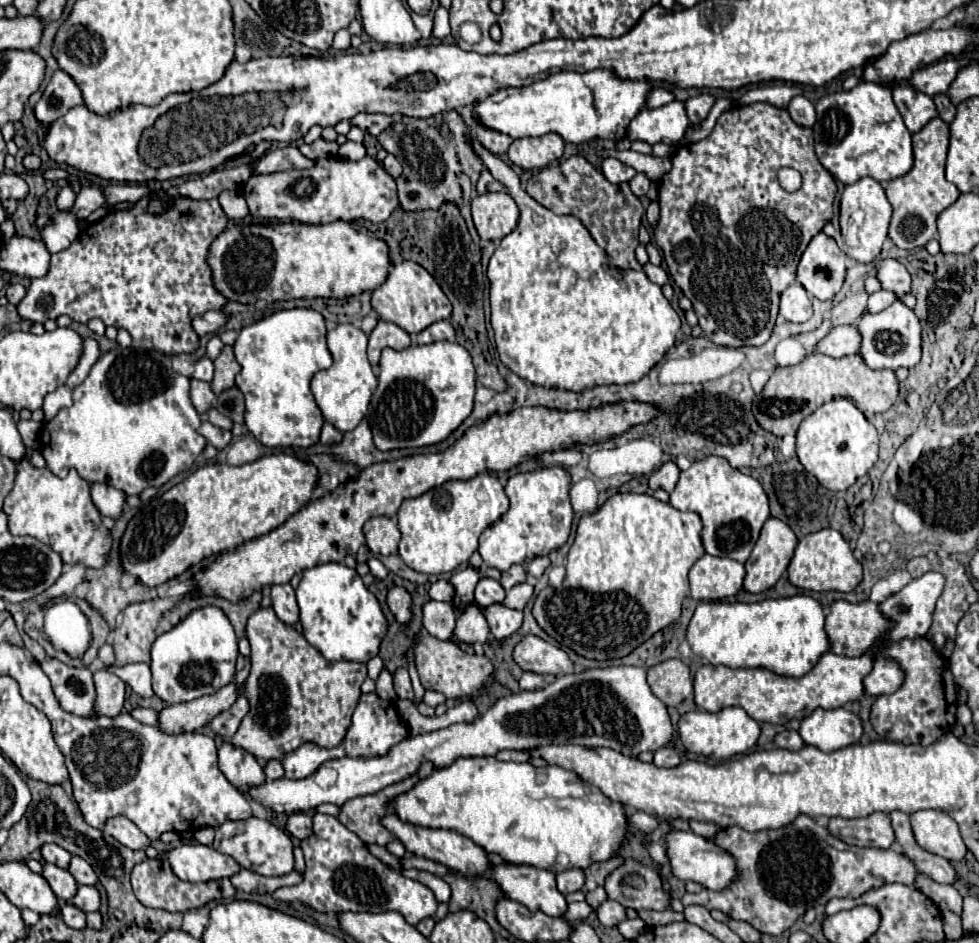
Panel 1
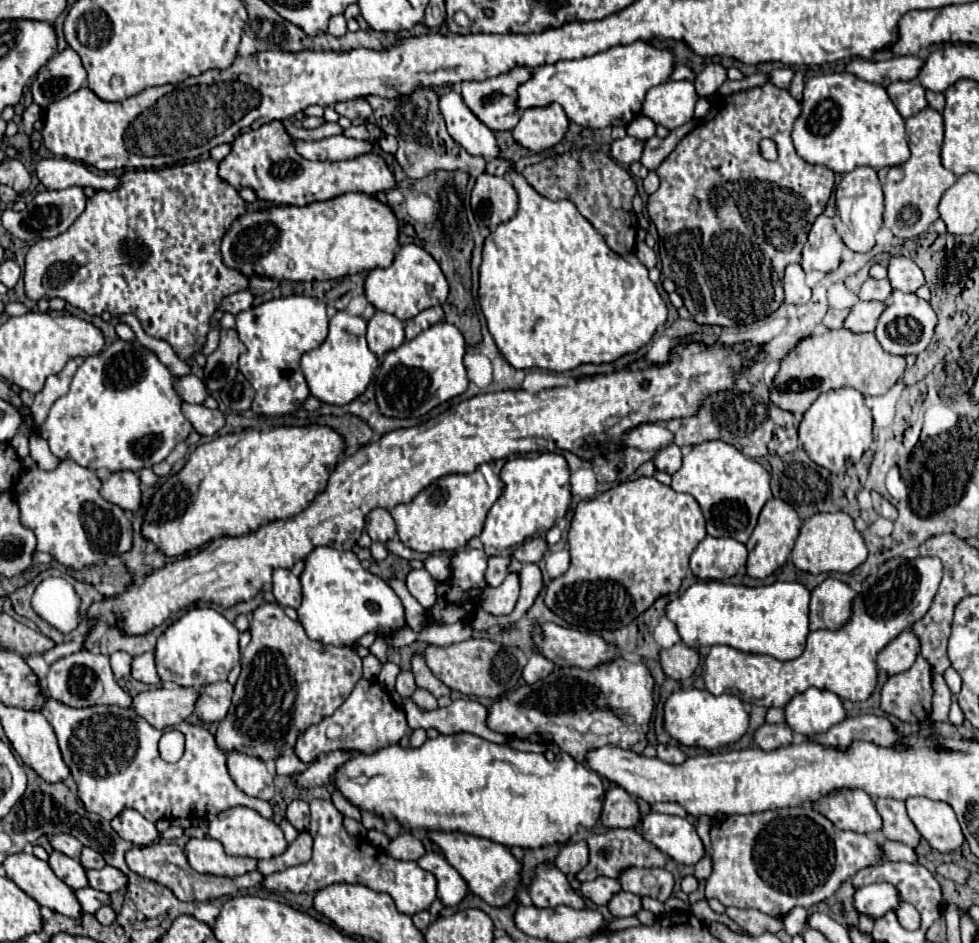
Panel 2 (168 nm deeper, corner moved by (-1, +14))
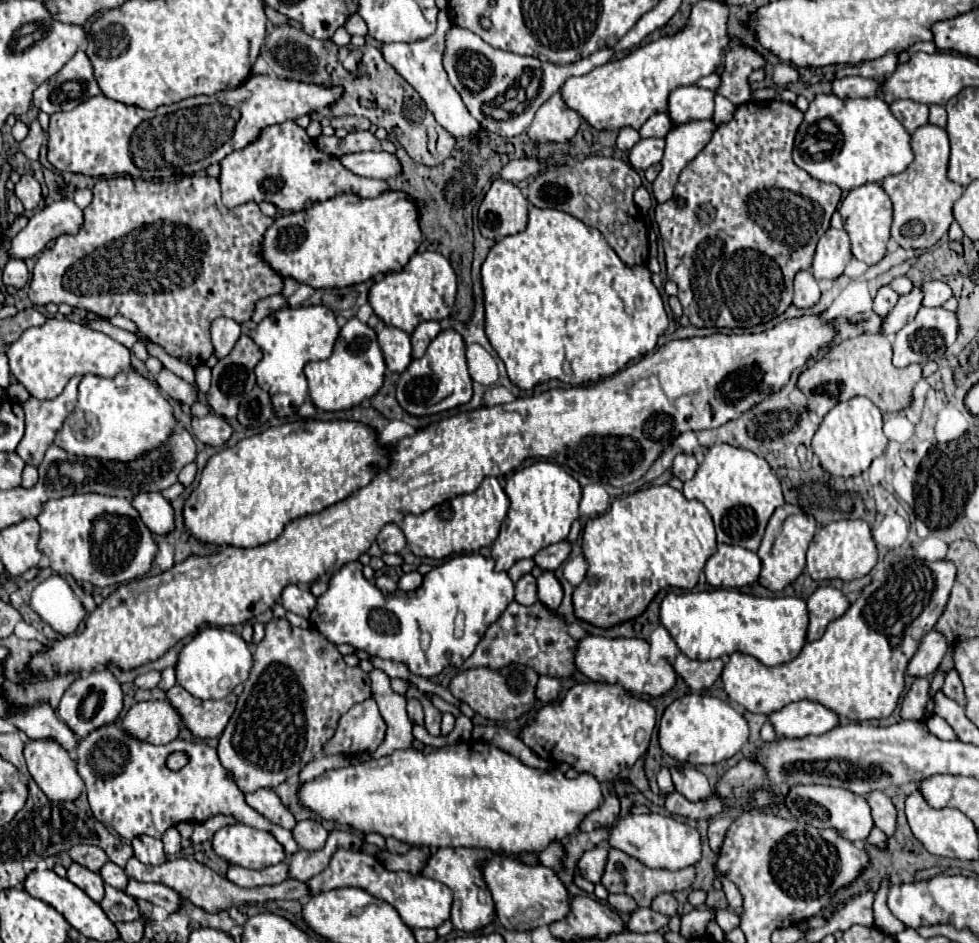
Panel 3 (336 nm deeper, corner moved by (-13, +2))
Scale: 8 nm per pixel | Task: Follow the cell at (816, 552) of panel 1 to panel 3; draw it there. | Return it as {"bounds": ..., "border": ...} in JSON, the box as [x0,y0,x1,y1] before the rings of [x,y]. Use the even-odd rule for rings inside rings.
{"bounds":[808,520,878,580],"border":[[[840,520],[822,526],[808,548],[808,574],[812,580],[856,580],[866,576],[878,562],[878,550],[864,520]]]}

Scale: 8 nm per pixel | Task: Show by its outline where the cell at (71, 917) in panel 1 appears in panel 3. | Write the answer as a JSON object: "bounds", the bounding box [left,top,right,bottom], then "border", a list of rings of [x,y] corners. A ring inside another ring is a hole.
{"bounds":[100,886,140,922],"border":[[[106,886],[106,896],[100,902],[100,908],[112,922],[132,922],[140,916],[136,900],[112,886]]]}

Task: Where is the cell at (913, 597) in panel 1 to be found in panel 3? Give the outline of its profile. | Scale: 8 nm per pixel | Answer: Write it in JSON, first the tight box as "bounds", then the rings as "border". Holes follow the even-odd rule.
{"bounds":[722,560,956,722],"border":[[[946,560],[898,562],[890,570],[884,582],[874,580],[870,586],[866,586],[860,598],[848,608],[848,612],[842,618],[830,622],[828,630],[820,640],[808,642],[796,660],[768,668],[752,656],[740,652],[732,654],[722,670],[722,682],[728,700],[756,714],[772,714],[774,710],[782,710],[782,706],[788,706],[790,702],[812,700],[834,710],[838,716],[858,722],[872,718],[888,718],[894,712],[898,698],[904,690],[906,664],[914,656],[920,644],[920,640],[914,638],[914,630],[920,630],[920,636],[924,636],[934,628],[934,624],[944,612],[954,578],[956,578],[956,568],[952,562]]]}

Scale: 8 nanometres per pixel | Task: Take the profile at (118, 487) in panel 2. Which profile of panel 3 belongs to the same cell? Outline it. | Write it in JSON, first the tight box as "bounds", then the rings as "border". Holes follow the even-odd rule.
{"bounds":[132,492,174,536],"border":[[[142,492],[132,498],[132,506],[152,534],[162,536],[174,528],[172,506],[160,492]]]}

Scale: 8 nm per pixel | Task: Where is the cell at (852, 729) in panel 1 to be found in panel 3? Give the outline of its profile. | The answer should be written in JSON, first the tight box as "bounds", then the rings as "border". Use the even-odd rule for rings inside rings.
{"bounds":[768,700,840,738],"border":[[[800,700],[784,706],[782,710],[768,716],[774,730],[786,738],[804,738],[810,734],[826,734],[840,724],[838,714],[834,710],[810,702]]]}

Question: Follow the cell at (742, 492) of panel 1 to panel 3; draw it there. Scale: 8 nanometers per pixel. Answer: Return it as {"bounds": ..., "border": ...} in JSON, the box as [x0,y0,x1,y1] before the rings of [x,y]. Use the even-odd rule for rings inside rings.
{"bounds":[682,444,784,552],"border":[[[716,444],[708,448],[696,476],[684,482],[682,492],[688,500],[696,498],[706,506],[714,520],[718,542],[736,544],[750,552],[758,550],[770,516],[784,504],[780,480],[774,476],[768,462],[750,450],[734,448],[730,444]]]}

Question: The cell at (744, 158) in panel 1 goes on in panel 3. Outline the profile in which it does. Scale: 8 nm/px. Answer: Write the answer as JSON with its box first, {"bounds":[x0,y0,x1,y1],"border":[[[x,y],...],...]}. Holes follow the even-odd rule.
{"bounds":[656,100,842,330],"border":[[[782,100],[748,102],[748,104],[738,106],[732,120],[720,124],[714,132],[712,140],[706,144],[706,148],[692,162],[686,164],[686,168],[682,170],[682,174],[678,176],[678,182],[674,186],[674,198],[656,206],[656,222],[660,226],[664,252],[666,252],[666,274],[672,282],[676,282],[678,298],[682,302],[684,314],[690,318],[690,322],[694,326],[698,326],[698,328],[732,328],[732,330],[744,328],[744,330],[748,330],[748,328],[766,324],[766,322],[778,318],[780,314],[784,314],[788,310],[788,306],[792,304],[794,276],[802,270],[810,270],[818,238],[830,228],[830,218],[832,218],[832,214],[834,214],[834,210],[842,198],[842,190],[834,184],[824,184],[824,182],[812,178],[810,174],[806,174],[806,170],[802,170],[794,164],[792,148],[794,148],[794,138],[796,138],[798,126],[802,124],[802,118],[804,118],[804,112],[800,112],[794,104],[782,102]]]}

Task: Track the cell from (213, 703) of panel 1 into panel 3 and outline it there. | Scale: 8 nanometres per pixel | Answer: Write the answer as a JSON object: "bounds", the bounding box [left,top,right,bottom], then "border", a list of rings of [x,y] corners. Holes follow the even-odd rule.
{"bounds":[122,700,182,746],"border":[[[168,700],[138,702],[122,718],[122,728],[126,732],[130,732],[134,738],[148,740],[150,744],[158,746],[158,744],[168,744],[168,742],[172,742],[172,740],[178,738],[178,734],[182,730],[182,716],[178,714],[178,710],[174,710],[174,706],[170,706]]]}

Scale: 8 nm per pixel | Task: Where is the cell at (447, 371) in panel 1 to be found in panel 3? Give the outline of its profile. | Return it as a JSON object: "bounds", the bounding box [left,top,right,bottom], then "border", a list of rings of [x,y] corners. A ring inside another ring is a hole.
{"bounds":[398,330,472,416],"border":[[[442,330],[428,346],[424,358],[412,360],[398,378],[398,404],[410,416],[432,416],[472,400],[472,378],[466,366],[466,342],[456,330]]]}

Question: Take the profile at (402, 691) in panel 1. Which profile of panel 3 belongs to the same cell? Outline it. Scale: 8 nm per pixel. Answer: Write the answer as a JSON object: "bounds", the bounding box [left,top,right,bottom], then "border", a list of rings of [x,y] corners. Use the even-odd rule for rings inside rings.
{"bounds":[408,698,422,724],"border":[[[408,698],[408,716],[416,724],[422,724],[422,704],[418,698]]]}

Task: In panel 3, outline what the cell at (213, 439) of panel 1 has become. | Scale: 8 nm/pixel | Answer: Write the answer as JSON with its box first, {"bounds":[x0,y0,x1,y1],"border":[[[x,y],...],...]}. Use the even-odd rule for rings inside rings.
{"bounds":[192,412,232,446],"border":[[[210,412],[204,418],[192,416],[192,430],[194,430],[194,436],[208,446],[224,446],[232,436],[232,426],[228,424],[228,420],[214,412]]]}

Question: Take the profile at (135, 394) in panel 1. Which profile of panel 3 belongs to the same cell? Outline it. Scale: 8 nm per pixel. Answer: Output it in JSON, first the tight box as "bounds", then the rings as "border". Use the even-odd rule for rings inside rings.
{"bounds":[54,372,176,462],"border":[[[120,372],[114,378],[86,374],[78,386],[78,404],[64,420],[54,444],[74,456],[132,462],[150,450],[158,450],[176,430],[176,416],[162,390],[136,372]]]}

